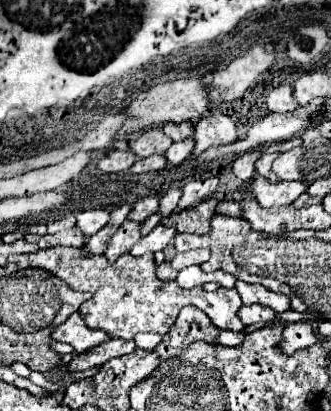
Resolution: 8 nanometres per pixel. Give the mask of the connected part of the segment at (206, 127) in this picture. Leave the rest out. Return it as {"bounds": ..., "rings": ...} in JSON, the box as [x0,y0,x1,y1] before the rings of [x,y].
{"bounds":[191,114,237,158],"rings":[[[211,114],[207,118],[201,118],[195,124],[195,148],[191,152],[193,158],[197,158],[199,154],[203,154],[205,150],[213,148],[213,146],[223,146],[223,144],[231,144],[237,140],[237,132],[235,132],[235,124],[227,114]]]}

